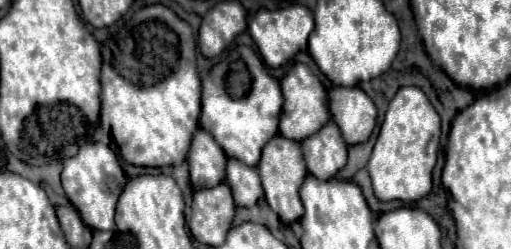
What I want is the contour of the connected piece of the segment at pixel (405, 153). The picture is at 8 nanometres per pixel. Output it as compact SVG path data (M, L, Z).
M400 87L388 105L386 119L376 139L368 173L380 201L416 201L432 189L432 169L440 139L440 117L418 87Z

